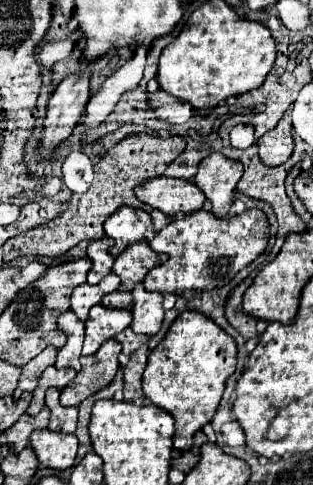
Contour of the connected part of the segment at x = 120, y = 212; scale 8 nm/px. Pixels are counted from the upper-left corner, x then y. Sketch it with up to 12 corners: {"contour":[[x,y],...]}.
{"contour":[[117,209],[105,221],[117,257],[129,245],[147,239],[149,213]]}

